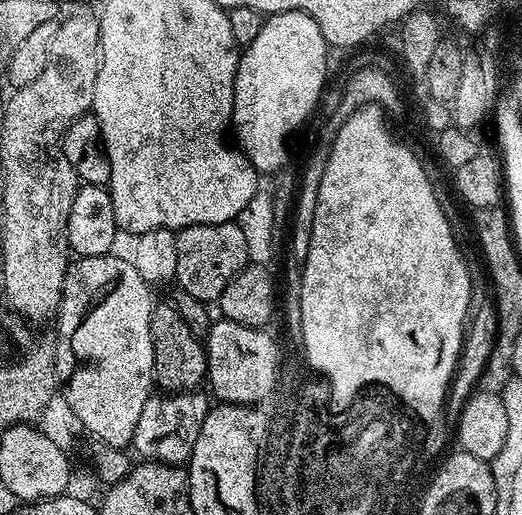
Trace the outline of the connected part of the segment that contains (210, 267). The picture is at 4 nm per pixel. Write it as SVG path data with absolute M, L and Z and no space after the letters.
M240 222L200 223L183 227L176 232L179 265L176 286L206 305L220 300L223 289L249 263L247 241L243 237Z

